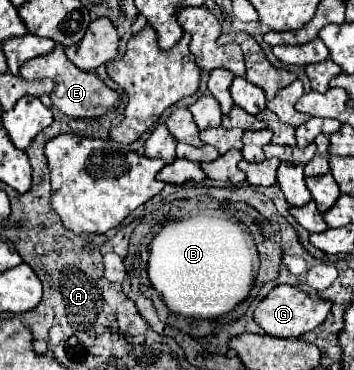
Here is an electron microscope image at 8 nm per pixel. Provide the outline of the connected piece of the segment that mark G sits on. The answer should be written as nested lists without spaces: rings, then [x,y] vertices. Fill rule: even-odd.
[[[276,285],[266,299],[262,299],[254,311],[254,321],[268,333],[274,337],[284,337],[284,339],[294,339],[300,337],[308,331],[312,331],[314,327],[318,327],[330,313],[332,303],[328,299],[322,297],[310,297],[308,293],[304,293],[298,287],[292,285]]]

